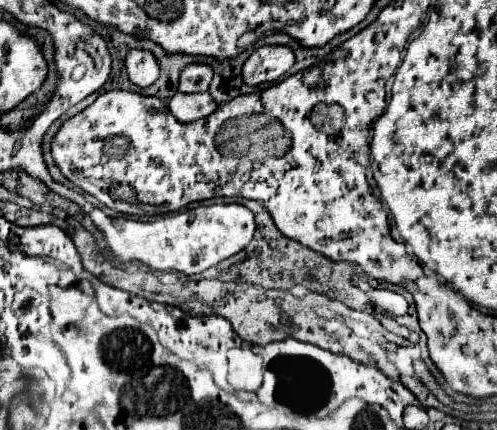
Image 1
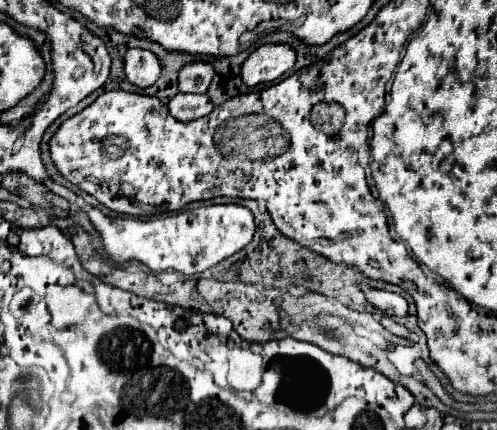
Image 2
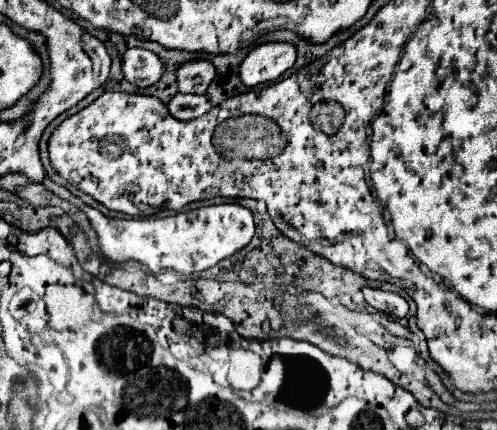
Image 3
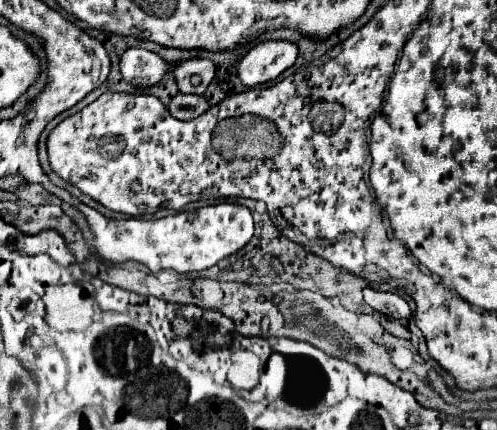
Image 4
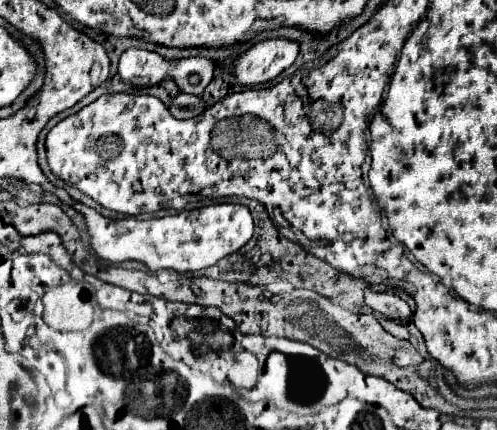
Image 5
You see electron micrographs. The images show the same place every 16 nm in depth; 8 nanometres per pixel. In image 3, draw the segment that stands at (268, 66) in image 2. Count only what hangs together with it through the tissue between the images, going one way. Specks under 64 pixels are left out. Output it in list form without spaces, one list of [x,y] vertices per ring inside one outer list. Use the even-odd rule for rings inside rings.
[[[286,42],[256,46],[240,64],[240,78],[246,86],[272,82],[294,66],[296,48]]]

